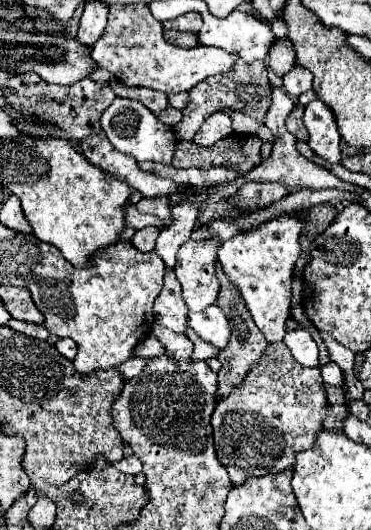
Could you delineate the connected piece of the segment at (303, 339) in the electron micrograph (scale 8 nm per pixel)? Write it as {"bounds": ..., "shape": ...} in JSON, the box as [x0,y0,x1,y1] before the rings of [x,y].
{"bounds":[283,328,319,366],"shape":[[[303,328],[289,330],[287,336],[283,338],[283,342],[289,346],[295,360],[301,362],[303,366],[319,366],[317,344],[313,342],[313,336],[307,330],[303,330]]]}

